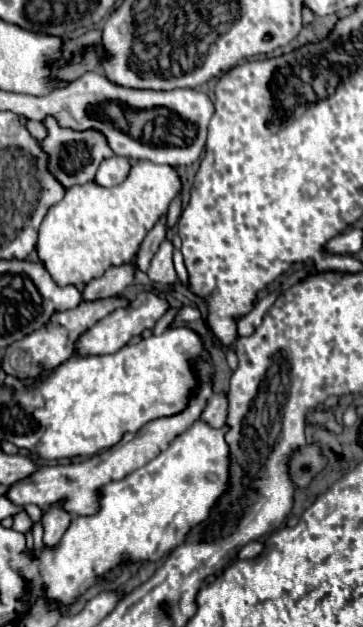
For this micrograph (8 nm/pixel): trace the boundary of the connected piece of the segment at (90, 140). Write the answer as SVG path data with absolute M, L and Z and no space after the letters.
M46 116L46 120L42 122L46 126L46 138L40 140L42 150L48 156L48 168L50 174L66 188L70 190L72 186L78 184L86 184L92 182L96 176L96 170L100 166L102 160L114 156L112 148L106 144L106 136L102 136L102 132L90 128L90 130L70 130L70 128L62 128L58 124L58 120L54 120L54 116Z

